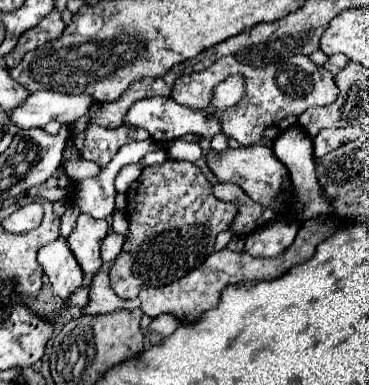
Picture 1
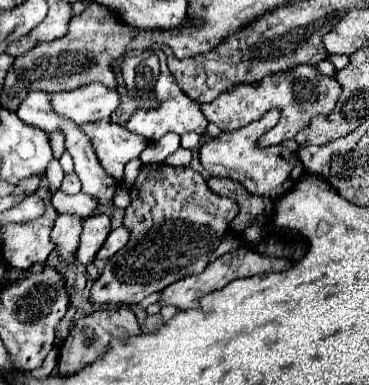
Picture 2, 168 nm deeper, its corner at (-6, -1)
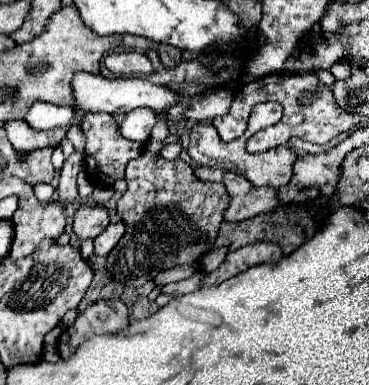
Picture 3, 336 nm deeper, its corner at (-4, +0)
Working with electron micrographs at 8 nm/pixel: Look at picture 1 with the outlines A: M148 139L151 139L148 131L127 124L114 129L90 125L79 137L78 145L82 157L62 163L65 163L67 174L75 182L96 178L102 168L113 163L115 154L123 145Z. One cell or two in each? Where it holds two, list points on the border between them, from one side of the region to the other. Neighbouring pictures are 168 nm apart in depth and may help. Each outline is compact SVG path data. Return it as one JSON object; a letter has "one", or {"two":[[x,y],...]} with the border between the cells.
{"A":{"two":[[82,158],[94,161],[101,169]]}}

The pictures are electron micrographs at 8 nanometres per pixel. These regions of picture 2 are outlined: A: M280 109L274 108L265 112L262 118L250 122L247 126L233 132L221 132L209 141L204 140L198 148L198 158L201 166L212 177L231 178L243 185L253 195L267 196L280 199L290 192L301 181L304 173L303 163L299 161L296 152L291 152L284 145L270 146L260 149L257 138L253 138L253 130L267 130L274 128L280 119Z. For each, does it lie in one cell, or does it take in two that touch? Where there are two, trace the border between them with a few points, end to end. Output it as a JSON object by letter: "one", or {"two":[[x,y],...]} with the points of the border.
{"A":"one"}

